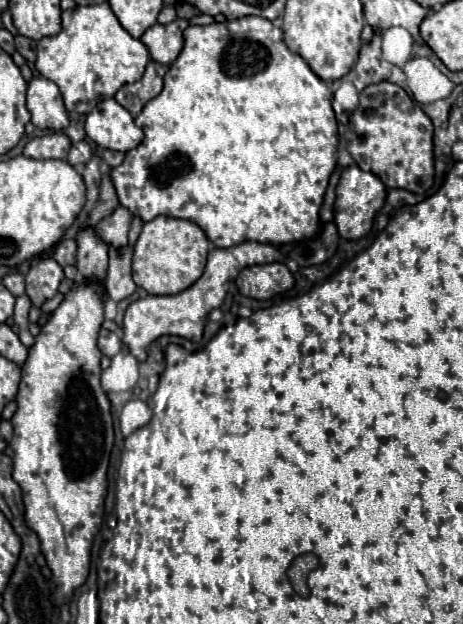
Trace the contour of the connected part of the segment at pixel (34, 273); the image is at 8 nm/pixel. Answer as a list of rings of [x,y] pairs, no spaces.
[[[39,260],[31,266],[29,274],[25,276],[27,282],[27,296],[35,308],[41,308],[43,302],[57,294],[57,288],[63,280],[63,268],[53,260]]]

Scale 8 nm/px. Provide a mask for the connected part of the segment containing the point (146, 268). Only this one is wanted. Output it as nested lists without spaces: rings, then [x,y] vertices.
[[[157,216],[143,224],[133,250],[133,282],[149,294],[177,294],[189,288],[205,270],[211,242],[205,232],[189,220]]]

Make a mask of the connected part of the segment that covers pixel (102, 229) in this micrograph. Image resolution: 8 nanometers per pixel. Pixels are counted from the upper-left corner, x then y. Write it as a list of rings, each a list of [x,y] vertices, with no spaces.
[[[117,206],[109,216],[105,216],[101,222],[95,224],[95,234],[107,246],[121,250],[127,246],[127,232],[129,232],[131,220],[133,220],[133,214],[127,208]]]

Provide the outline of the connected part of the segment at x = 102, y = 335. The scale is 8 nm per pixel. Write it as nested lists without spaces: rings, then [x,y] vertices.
[[[101,328],[101,332],[99,332],[99,350],[109,358],[115,356],[121,350],[121,338],[115,332],[109,332],[109,330]]]

